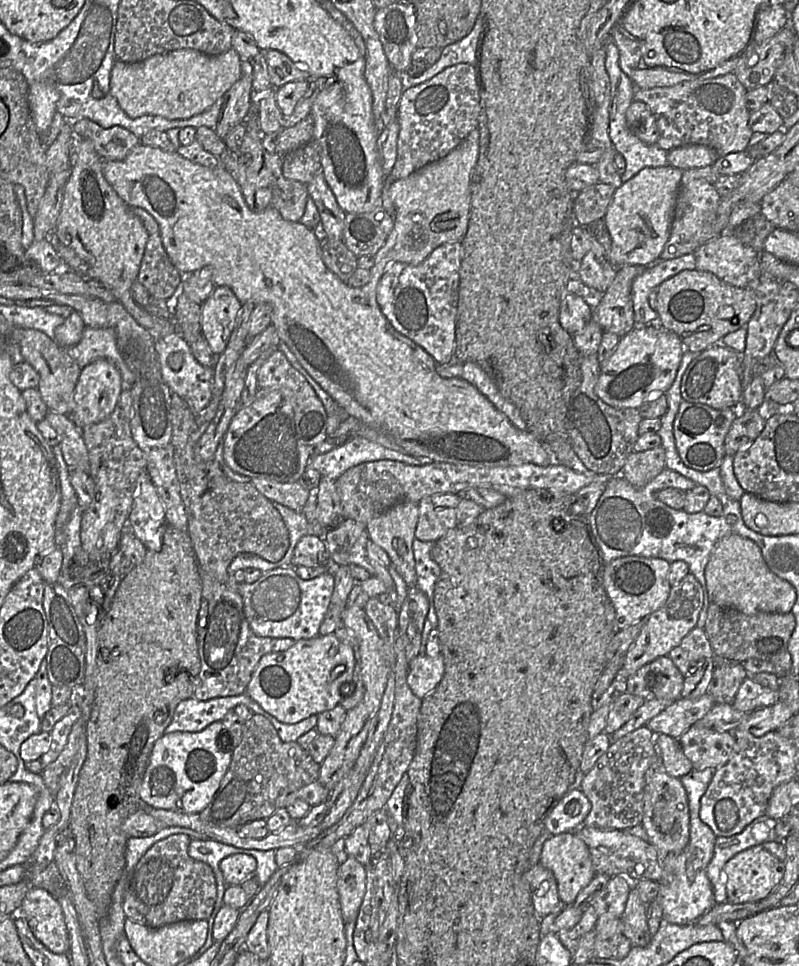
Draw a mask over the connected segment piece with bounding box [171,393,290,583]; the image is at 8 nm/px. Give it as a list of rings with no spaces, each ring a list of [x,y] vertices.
[[[171,393],[171,419],[174,463],[180,495],[200,569],[210,573],[217,581],[226,583],[229,564],[238,554],[252,553],[272,562],[281,560],[290,545],[289,531],[273,502],[250,482],[231,480],[216,459],[208,462],[198,462],[195,459],[195,446],[190,440],[195,416],[176,393]]]

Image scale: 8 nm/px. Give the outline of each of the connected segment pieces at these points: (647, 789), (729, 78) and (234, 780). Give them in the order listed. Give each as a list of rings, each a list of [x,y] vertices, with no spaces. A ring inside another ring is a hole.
[[[659,752],[659,767],[651,767],[645,776],[643,795],[643,825],[648,842],[652,844],[662,856],[669,853],[681,852],[689,842],[690,815],[687,792],[681,780],[667,774],[662,768]]]
[[[728,73],[706,80],[685,81],[669,87],[651,89],[636,88],[634,101],[647,104],[657,122],[660,137],[657,145],[669,152],[688,145],[704,145],[713,149],[719,157],[748,149],[753,135],[749,127],[750,111],[746,105],[748,90],[741,84],[734,73]]]
[[[253,714],[243,722],[242,738],[236,747],[230,747],[230,765],[209,804],[199,814],[214,826],[238,829],[256,809],[279,797],[286,797],[319,779],[317,763],[297,741],[284,742],[273,724],[263,715]]]

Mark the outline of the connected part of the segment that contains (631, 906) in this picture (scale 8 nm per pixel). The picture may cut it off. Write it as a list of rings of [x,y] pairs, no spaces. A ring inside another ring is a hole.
[[[634,887],[629,892],[621,920],[623,936],[630,940],[632,946],[648,945],[652,936],[647,925],[646,905]]]

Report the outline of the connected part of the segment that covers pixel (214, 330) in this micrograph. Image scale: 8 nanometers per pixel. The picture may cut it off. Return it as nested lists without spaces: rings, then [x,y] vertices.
[[[227,286],[215,287],[201,305],[201,332],[212,355],[221,355],[235,328],[242,303]]]

